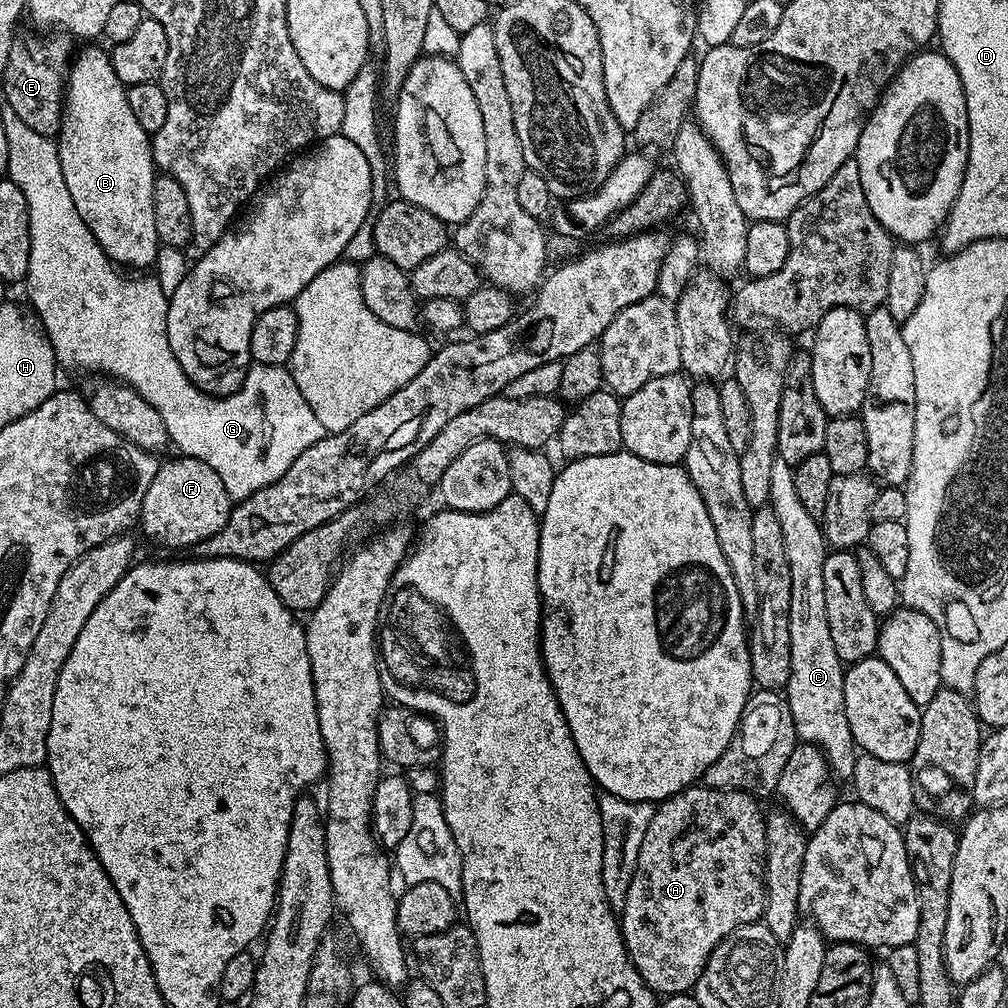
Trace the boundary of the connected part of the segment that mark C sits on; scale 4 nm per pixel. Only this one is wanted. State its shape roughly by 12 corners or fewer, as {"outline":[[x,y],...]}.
{"outline":[[777,458],[768,504],[790,562],[790,678],[797,737],[837,781],[857,749],[846,665],[826,622],[821,521]]}

